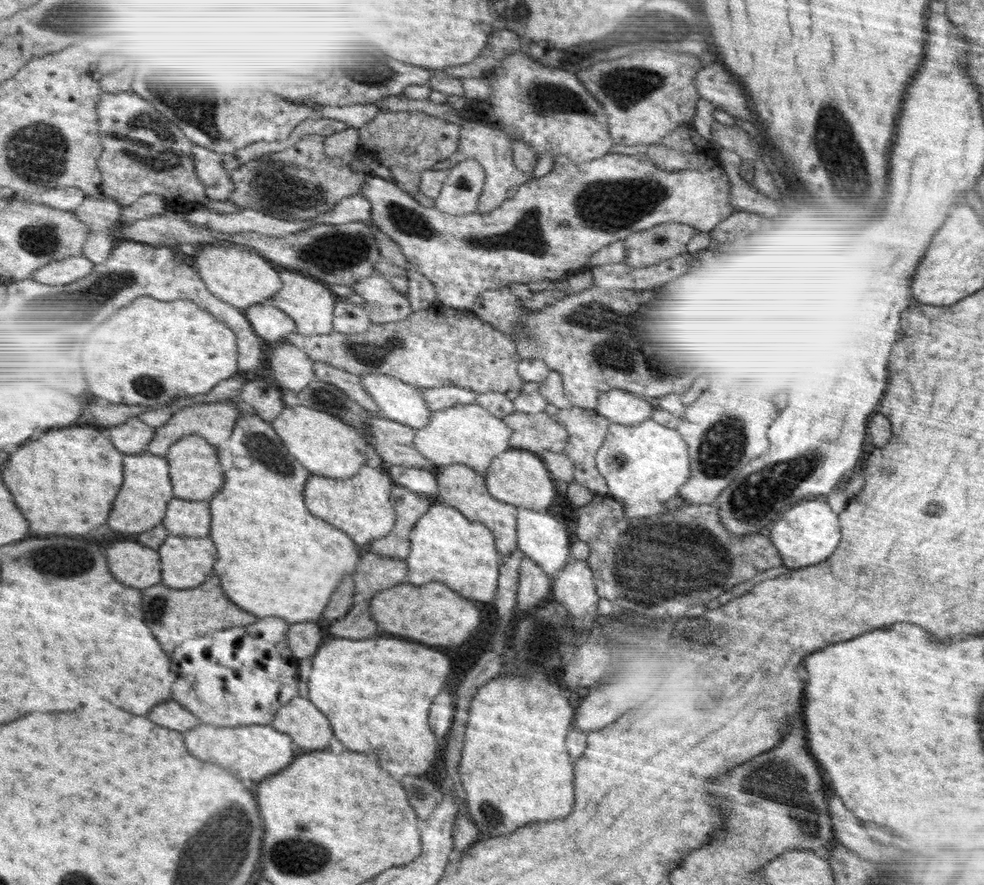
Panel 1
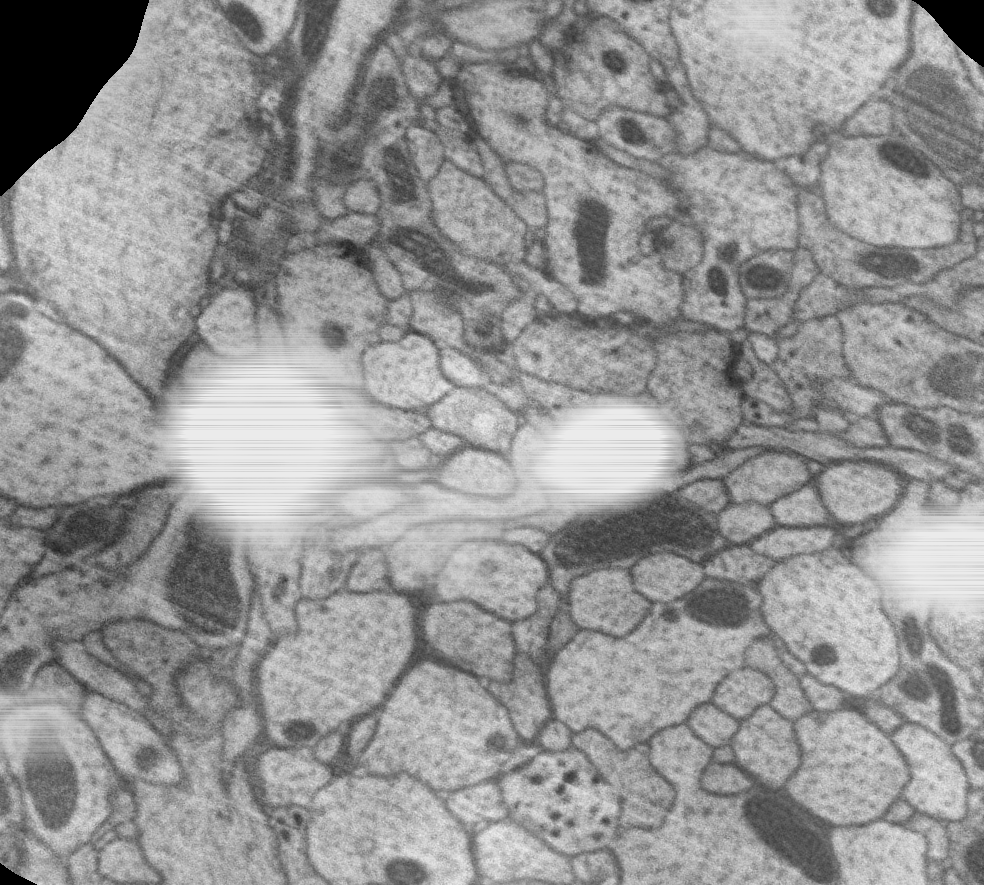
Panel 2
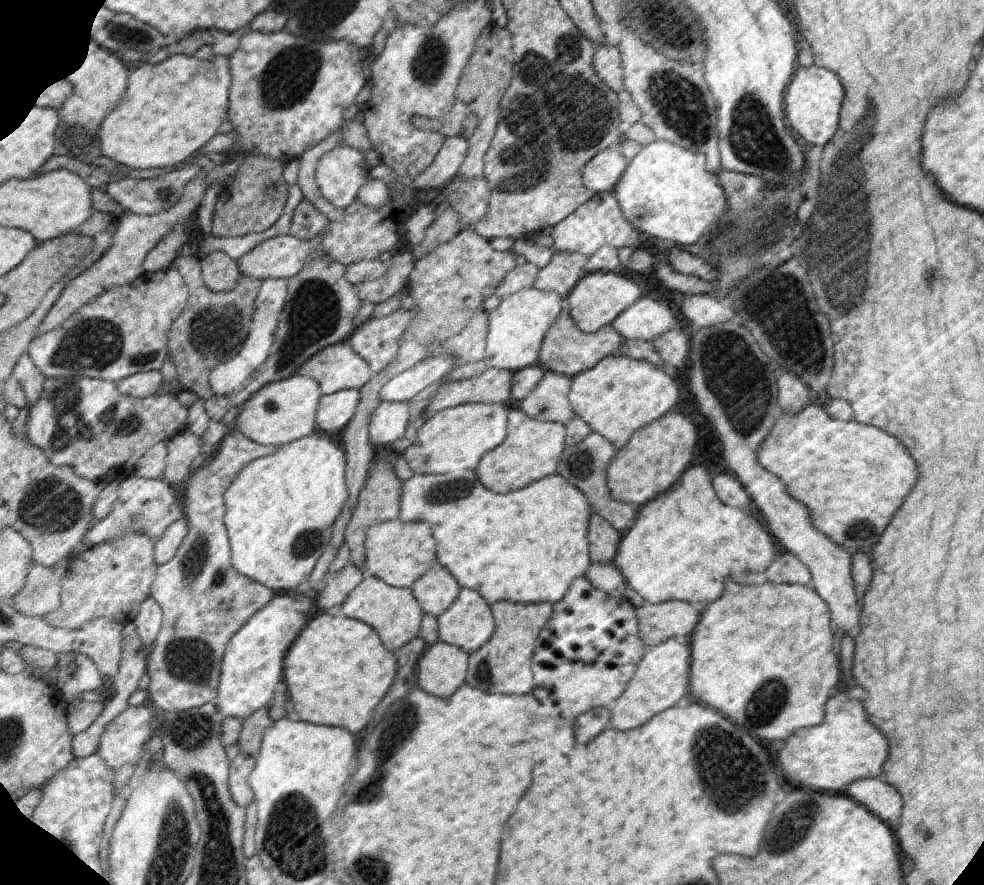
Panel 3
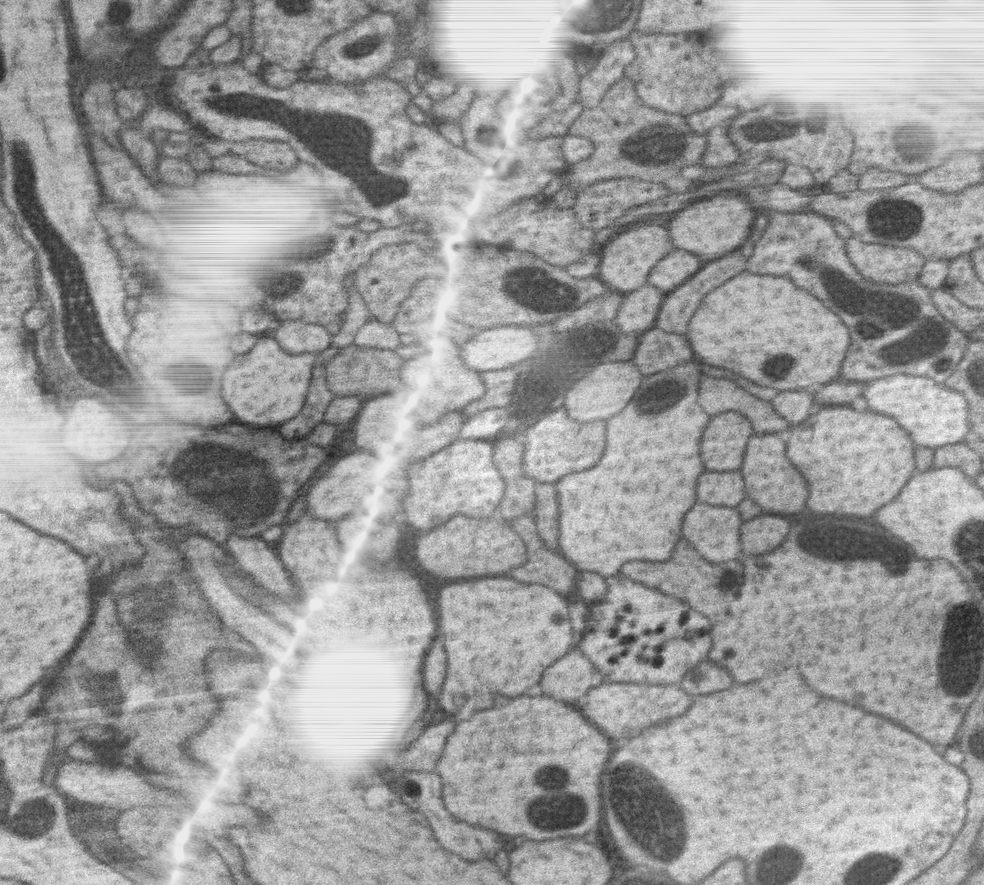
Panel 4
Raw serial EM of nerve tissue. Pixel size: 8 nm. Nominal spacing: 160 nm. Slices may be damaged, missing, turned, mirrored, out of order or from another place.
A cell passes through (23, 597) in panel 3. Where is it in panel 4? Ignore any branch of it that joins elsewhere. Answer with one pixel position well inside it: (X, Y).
(965, 169)

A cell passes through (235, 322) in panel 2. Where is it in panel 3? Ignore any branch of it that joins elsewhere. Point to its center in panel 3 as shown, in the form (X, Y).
(814, 99)

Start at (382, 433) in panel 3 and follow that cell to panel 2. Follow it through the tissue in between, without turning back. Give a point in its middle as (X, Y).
(741, 523)

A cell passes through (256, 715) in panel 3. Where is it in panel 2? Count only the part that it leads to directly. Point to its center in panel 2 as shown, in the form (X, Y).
(939, 844)

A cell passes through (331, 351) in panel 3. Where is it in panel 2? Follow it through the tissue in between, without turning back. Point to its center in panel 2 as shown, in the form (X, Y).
(762, 479)

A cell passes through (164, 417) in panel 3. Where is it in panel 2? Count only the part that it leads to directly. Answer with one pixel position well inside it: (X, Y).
(983, 447)

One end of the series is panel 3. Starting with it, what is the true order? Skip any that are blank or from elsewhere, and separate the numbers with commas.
3, 1, 4, 2

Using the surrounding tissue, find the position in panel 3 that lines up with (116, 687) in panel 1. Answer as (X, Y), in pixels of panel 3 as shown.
(526, 753)

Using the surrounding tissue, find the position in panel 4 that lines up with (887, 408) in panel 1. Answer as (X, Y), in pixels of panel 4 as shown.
(25, 303)

